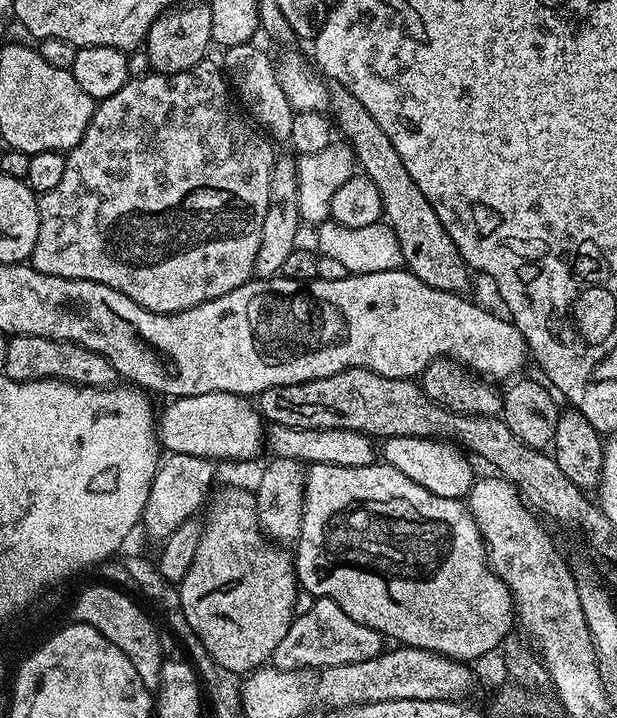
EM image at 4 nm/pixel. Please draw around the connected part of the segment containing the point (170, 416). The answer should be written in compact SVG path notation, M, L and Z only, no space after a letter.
M229 392L178 396L158 416L161 449L171 454L194 454L213 462L252 460L266 448L266 424L251 399Z

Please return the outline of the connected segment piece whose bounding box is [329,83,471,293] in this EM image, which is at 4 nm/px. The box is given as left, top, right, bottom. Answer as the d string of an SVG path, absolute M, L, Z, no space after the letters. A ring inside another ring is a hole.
M335 83L331 87L329 107L337 131L349 137L346 138L359 169L379 190L383 217L398 238L399 248L403 254L403 265L407 271L440 292L465 291L464 288L471 275L470 269L462 258L457 244L442 226L433 204L423 194L421 187L410 178L409 171L399 158L394 144L390 142L390 138L387 138L386 132L378 126L378 122L374 121L373 115L366 110L366 106L342 84Z

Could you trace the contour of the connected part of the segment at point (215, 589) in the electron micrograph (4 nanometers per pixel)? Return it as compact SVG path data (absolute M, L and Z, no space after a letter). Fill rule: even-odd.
M228 488L216 502L204 524L204 532L200 535L196 553L190 562L190 570L186 570L183 580L178 584L180 611L184 612L194 634L205 643L206 650L219 666L247 674L265 667L271 661L278 642L282 642L282 638L286 638L286 630L290 630L294 619L292 607L296 604L298 593L296 565L291 551L269 542L260 531L256 498L251 491Z

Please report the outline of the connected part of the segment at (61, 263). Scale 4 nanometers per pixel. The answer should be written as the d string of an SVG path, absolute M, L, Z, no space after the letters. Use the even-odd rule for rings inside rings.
M205 58L192 69L182 70L181 73L164 75L152 70L147 75L131 77L124 83L122 90L118 90L118 94L110 94L110 98L97 103L90 118L90 126L86 126L86 134L78 142L78 146L67 153L62 182L58 182L54 190L39 197L40 225L38 242L30 257L32 267L42 274L58 278L78 278L105 284L126 294L126 298L138 302L138 306L151 312L190 310L202 302L210 302L222 294L230 294L230 290L238 290L238 286L253 279L254 258L258 258L258 242L262 242L262 222L266 222L266 210L272 203L270 174L278 156L277 153L272 153L273 141L263 131L253 127L234 103L229 81L221 65L211 64L210 61L211 59Z

